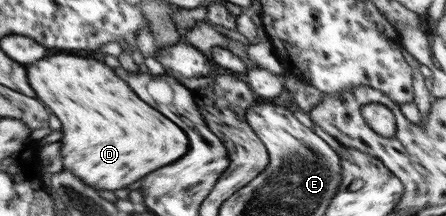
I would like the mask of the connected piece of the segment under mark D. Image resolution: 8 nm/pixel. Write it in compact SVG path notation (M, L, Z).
M53 55L29 65L29 79L39 99L63 121L65 169L89 181L91 187L115 191L139 181L153 169L187 153L189 137L167 117L135 97L113 71L97 59Z

